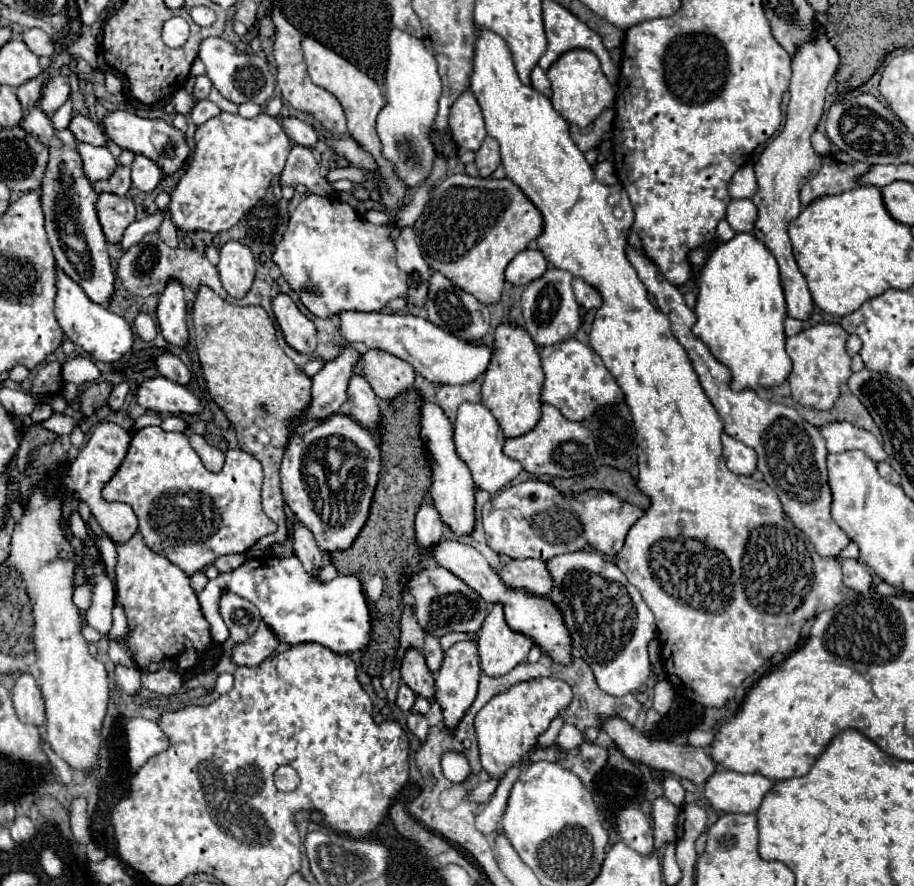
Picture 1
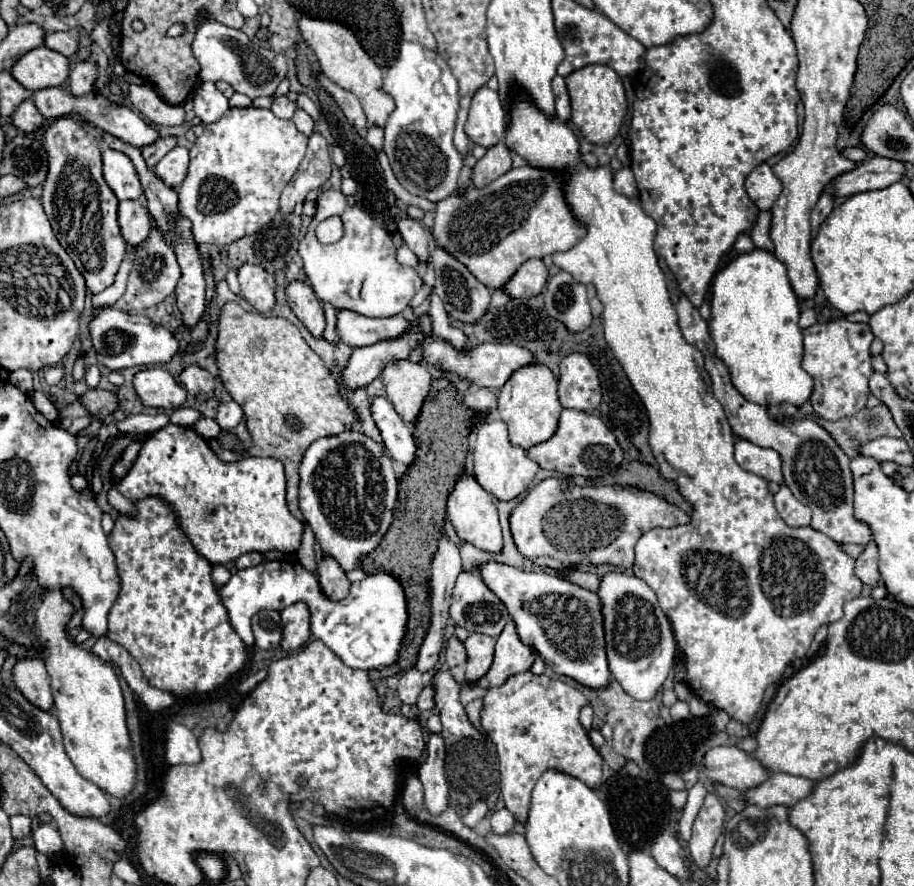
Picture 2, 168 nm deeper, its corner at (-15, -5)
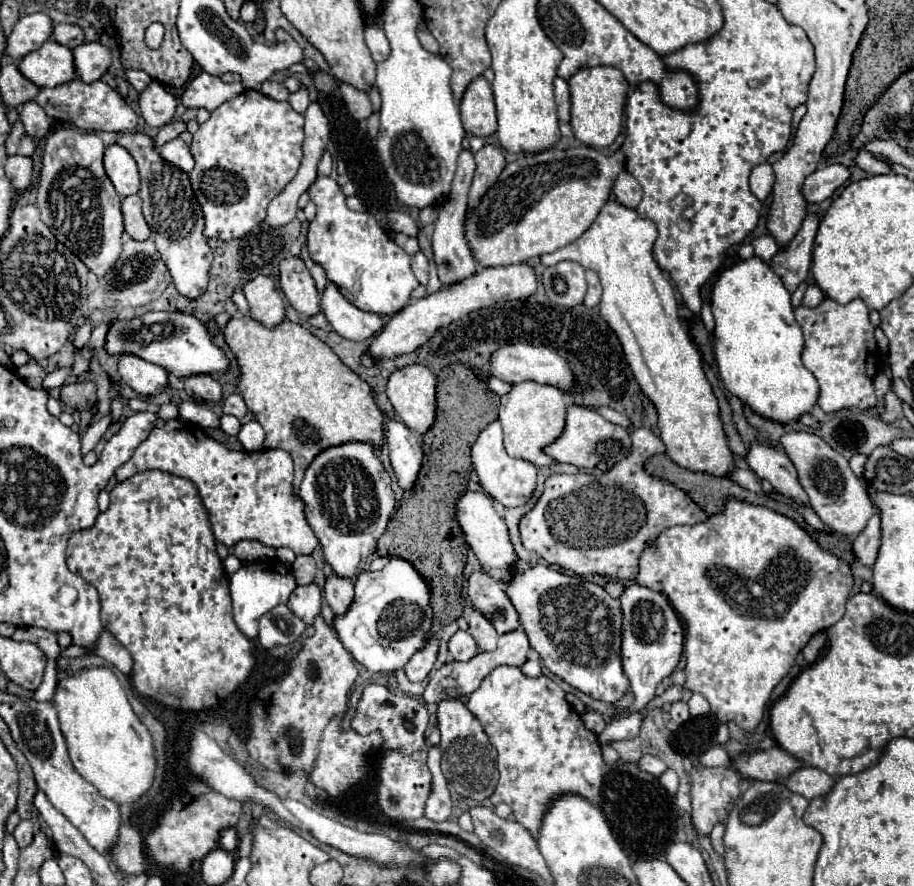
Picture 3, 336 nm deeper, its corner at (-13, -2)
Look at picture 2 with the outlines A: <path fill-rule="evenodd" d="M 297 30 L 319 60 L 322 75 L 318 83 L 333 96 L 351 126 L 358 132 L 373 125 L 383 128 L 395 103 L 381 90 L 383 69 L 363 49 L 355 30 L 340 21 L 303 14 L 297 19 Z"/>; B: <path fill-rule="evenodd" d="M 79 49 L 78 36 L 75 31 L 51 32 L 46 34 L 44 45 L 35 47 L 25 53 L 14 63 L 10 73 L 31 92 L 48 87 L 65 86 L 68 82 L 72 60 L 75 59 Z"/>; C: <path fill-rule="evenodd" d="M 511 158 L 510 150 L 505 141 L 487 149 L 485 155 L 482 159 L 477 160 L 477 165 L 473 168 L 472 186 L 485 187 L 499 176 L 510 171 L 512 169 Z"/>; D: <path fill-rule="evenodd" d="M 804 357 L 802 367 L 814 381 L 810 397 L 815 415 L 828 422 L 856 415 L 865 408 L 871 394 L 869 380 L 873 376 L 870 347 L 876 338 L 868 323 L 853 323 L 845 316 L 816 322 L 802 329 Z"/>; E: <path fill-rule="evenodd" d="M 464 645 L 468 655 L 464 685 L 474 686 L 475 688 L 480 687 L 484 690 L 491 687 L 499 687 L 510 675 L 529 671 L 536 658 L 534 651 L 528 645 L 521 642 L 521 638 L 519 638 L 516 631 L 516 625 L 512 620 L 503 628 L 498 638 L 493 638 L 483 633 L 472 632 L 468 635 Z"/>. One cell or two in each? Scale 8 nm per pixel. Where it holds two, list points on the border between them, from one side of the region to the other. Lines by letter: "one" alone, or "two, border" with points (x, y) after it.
A: two, border (322, 74), (355, 95), (364, 112), (367, 126)
B: two, border (44, 45), (58, 51), (72, 59)
C: one
D: one
E: two, border (496, 638), (491, 663), (474, 685)

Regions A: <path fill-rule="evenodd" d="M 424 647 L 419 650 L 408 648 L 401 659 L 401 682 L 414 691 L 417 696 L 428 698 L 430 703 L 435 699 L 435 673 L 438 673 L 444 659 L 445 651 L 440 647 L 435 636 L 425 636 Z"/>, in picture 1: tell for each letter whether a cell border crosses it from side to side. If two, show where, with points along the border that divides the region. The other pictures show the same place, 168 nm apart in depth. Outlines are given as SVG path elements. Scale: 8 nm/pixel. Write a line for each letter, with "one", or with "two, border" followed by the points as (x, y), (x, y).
A: two, border (421, 650), (420, 652), (427, 668), (434, 675)

